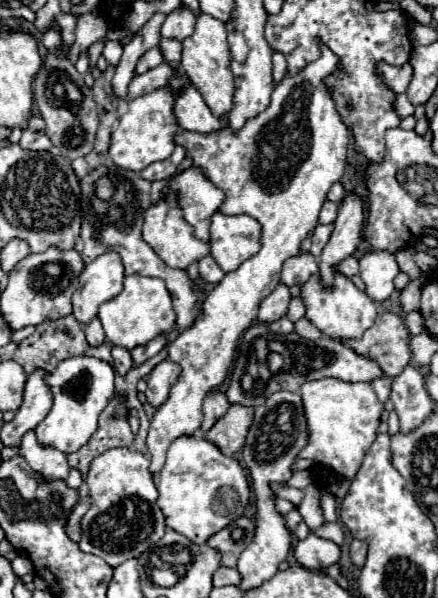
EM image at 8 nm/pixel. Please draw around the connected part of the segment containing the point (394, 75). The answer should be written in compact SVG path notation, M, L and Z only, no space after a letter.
M385 62L377 64L377 74L383 78L383 82L387 84L387 88L393 94L403 94L409 86L409 78L413 76L413 68L409 64L405 66L391 66Z

